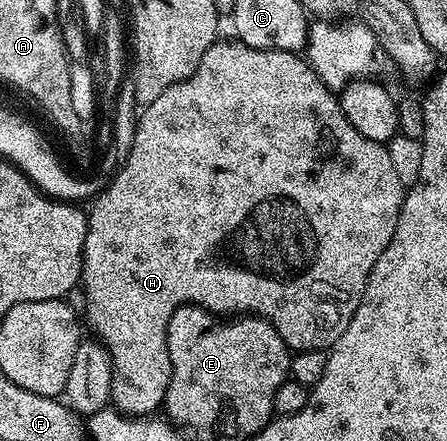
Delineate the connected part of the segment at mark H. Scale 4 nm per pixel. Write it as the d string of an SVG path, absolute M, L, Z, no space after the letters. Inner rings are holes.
M230 38L230 40L218 39L217 43L209 47L207 54L203 54L203 58L199 58L199 66L195 66L195 70L190 76L183 82L175 82L175 86L167 86L167 90L163 90L163 94L159 94L159 98L155 98L155 102L146 104L140 109L135 121L130 150L115 173L117 173L117 177L106 186L105 192L98 191L96 193L95 199L92 201L92 203L94 202L93 209L88 209L87 212L89 221L87 222L87 238L83 242L80 287L85 288L84 323L86 325L89 323L93 327L92 335L105 345L105 349L109 351L109 357L113 363L112 407L127 416L148 416L156 413L162 407L171 376L171 358L165 341L167 338L167 322L171 322L171 314L175 314L175 310L185 304L198 304L201 308L205 308L214 314L252 314L261 316L267 322L271 322L271 326L275 326L275 330L279 330L283 342L294 353L320 352L332 348L335 341L343 334L343 330L347 330L347 322L351 322L351 318L363 298L371 270L375 266L375 262L379 262L379 254L383 254L383 250L387 250L387 242L391 242L391 238L395 234L395 226L399 222L399 214L407 191L406 185L399 182L399 174L395 174L395 166L391 163L391 154L388 147L379 142L371 142L371 138L363 138L363 134L359 134L359 130L355 130L355 126L351 126L351 122L347 122L347 118L341 109L340 99L335 95L334 89L327 87L317 77L315 70L310 67L306 59L303 59L295 52L252 48L242 44L236 38Z

